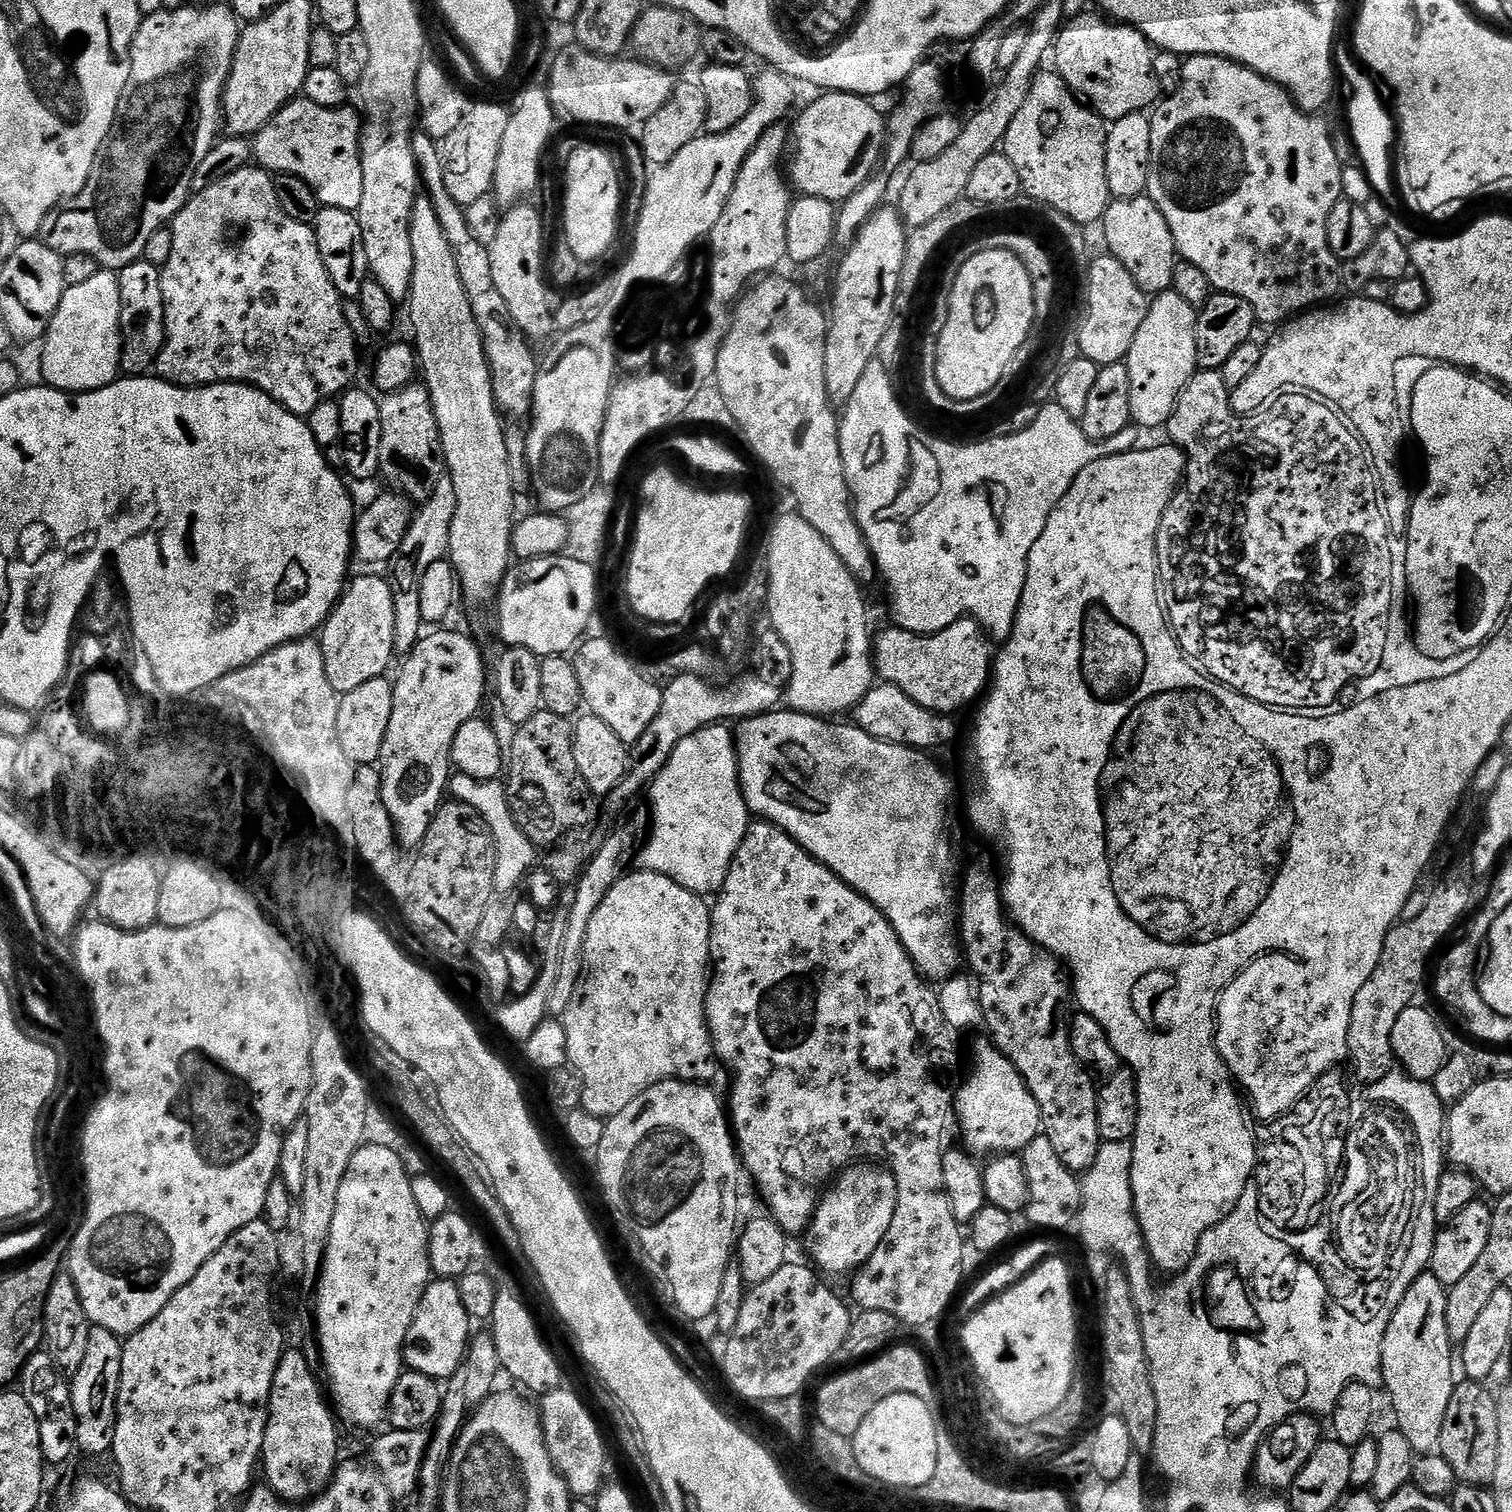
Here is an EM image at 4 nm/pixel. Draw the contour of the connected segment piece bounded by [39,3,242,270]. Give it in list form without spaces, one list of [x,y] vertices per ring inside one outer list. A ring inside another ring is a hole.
[[[227,3],[208,4],[205,8],[192,8],[185,6],[182,10],[165,12],[163,10],[155,12],[153,16],[144,16],[140,21],[140,28],[132,39],[132,49],[130,50],[130,78],[126,78],[126,90],[122,90],[122,98],[118,102],[116,111],[116,121],[112,127],[112,135],[108,138],[108,143],[101,148],[94,166],[90,170],[90,178],[86,182],[84,189],[78,195],[73,196],[59,209],[54,211],[44,219],[44,224],[40,228],[39,239],[50,250],[54,250],[65,258],[69,256],[89,256],[96,260],[97,265],[104,270],[119,270],[133,264],[141,259],[148,248],[148,243],[152,240],[152,235],[160,227],[167,225],[174,217],[184,209],[193,195],[192,179],[202,166],[202,158],[210,154],[210,150],[216,145],[216,141],[222,132],[222,105],[224,103],[224,87],[228,81],[228,75],[232,69],[232,59],[236,53],[236,47],[240,41],[242,31],[241,21]]]

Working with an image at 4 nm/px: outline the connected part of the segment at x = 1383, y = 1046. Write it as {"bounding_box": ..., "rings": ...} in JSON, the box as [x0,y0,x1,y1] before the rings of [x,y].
{"bounding_box":[1348,859,1476,1086],"rings":[[[1469,859],[1458,861],[1448,869],[1444,878],[1430,890],[1426,910],[1411,922],[1400,920],[1392,925],[1384,943],[1384,953],[1374,974],[1354,998],[1350,1014],[1348,1055],[1350,1065],[1364,1086],[1382,1082],[1386,1074],[1397,1067],[1398,1061],[1391,1046],[1391,1034],[1402,1012],[1414,1004],[1416,991],[1428,972],[1428,963],[1441,951],[1440,943],[1460,924],[1460,919],[1471,913],[1472,884],[1476,871]]]}

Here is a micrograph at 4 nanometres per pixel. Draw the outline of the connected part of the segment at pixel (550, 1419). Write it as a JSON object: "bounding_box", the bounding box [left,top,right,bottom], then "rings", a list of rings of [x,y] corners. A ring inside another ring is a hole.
{"bounding_box":[538,1386,608,1498],"rings":[[[567,1386],[543,1393],[538,1411],[544,1424],[544,1445],[548,1448],[550,1458],[557,1472],[568,1484],[568,1490],[576,1498],[595,1498],[605,1487],[604,1471],[608,1468],[608,1448],[604,1445],[604,1436],[592,1417],[592,1412],[580,1401],[576,1392]]]}

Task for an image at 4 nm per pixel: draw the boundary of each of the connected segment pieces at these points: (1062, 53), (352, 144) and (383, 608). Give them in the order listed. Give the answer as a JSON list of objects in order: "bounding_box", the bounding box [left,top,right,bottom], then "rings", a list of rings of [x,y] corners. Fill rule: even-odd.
[{"bounding_box":[1054,15,1161,122],"rings":[[[1088,15],[1073,16],[1061,27],[1054,45],[1055,71],[1067,82],[1068,89],[1087,101],[1105,122],[1151,109],[1161,91],[1152,72],[1154,49],[1148,39],[1131,24]]]},{"bounding_box":[254,98,362,211],"rings":[[[297,98],[281,108],[279,114],[254,137],[254,160],[272,174],[299,176],[311,186],[323,207],[359,211],[362,198],[362,166],[360,160],[361,117],[352,106],[323,108],[314,102]]]},{"bounding_box":[318,576,397,694],"rings":[[[360,576],[349,583],[318,633],[326,678],[338,694],[358,690],[365,682],[384,676],[396,652],[397,593],[380,576]]]}]

